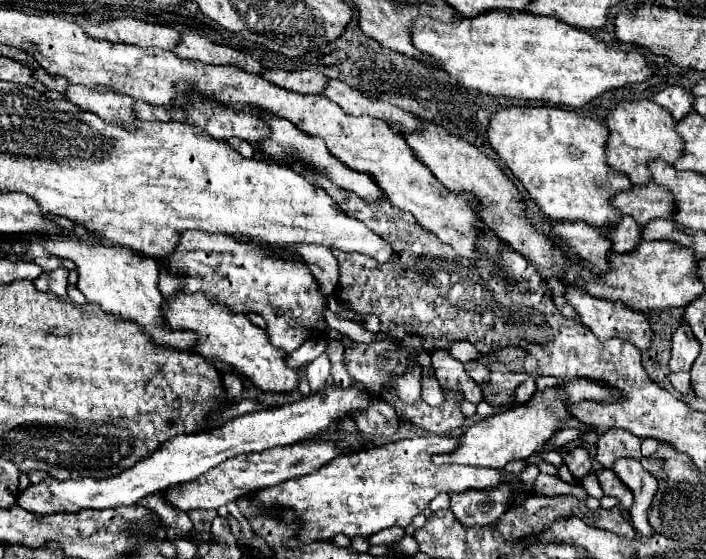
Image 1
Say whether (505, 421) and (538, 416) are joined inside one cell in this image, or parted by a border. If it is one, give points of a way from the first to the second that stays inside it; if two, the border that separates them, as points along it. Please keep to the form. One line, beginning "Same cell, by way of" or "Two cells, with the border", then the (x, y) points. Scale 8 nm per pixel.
Same cell, by way of (521, 424)

